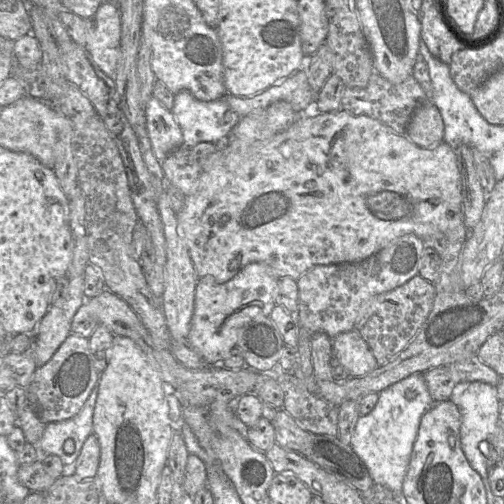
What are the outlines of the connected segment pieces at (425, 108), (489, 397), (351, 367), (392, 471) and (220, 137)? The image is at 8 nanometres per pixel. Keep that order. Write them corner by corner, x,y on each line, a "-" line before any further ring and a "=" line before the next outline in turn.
431,102
421,104
413,113
406,136
421,148
432,149
444,141
444,123
439,109
=
471,382
462,395
456,398
453,403
458,406
462,417
460,427
462,450
471,467
480,475
485,490
492,492
488,480
487,458
491,454
491,449
488,449
488,447
492,445
492,443
488,443
488,438
499,425
501,402
497,396
496,388
485,382
=
356,330
343,332
332,338
333,355
350,377
363,376
378,365
365,340
=
414,373
381,391
374,409
360,415
356,423
352,449
366,465
374,483
387,487
397,498
403,497
403,481
421,418
434,403
423,373
=
186,91
174,96
171,109
183,135
183,145
194,146
201,142
223,145
240,116
224,98
199,101

